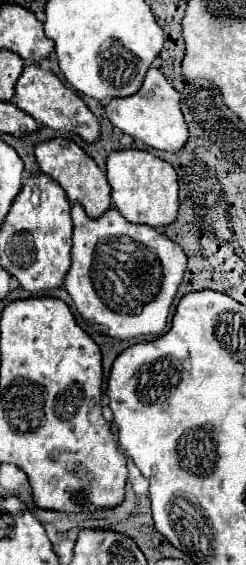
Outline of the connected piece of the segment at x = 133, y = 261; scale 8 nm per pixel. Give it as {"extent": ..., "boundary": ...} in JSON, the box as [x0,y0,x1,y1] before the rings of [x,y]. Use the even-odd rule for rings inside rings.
{"extent":[65,204,187,340],"boundary":[[[75,204],[71,218],[73,264],[65,276],[65,288],[83,322],[115,340],[161,336],[187,268],[187,256],[181,246],[173,244],[155,228],[129,224],[119,212],[113,212],[113,208],[105,218],[89,220],[81,204]]]}

